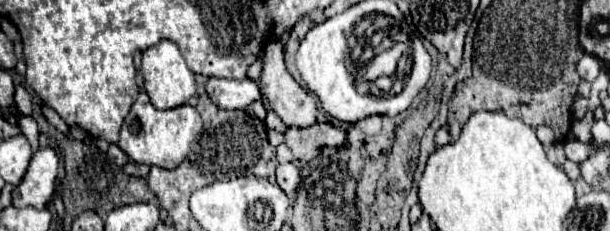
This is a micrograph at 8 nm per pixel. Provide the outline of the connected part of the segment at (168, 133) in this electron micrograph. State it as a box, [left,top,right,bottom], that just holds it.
[117,92,203,170]

